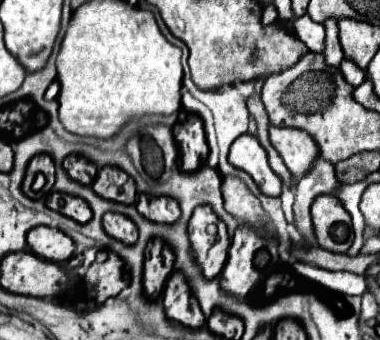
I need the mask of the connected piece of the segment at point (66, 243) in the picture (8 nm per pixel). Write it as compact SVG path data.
M37 226L27 234L27 246L39 258L49 262L67 262L73 256L73 240L57 228Z

